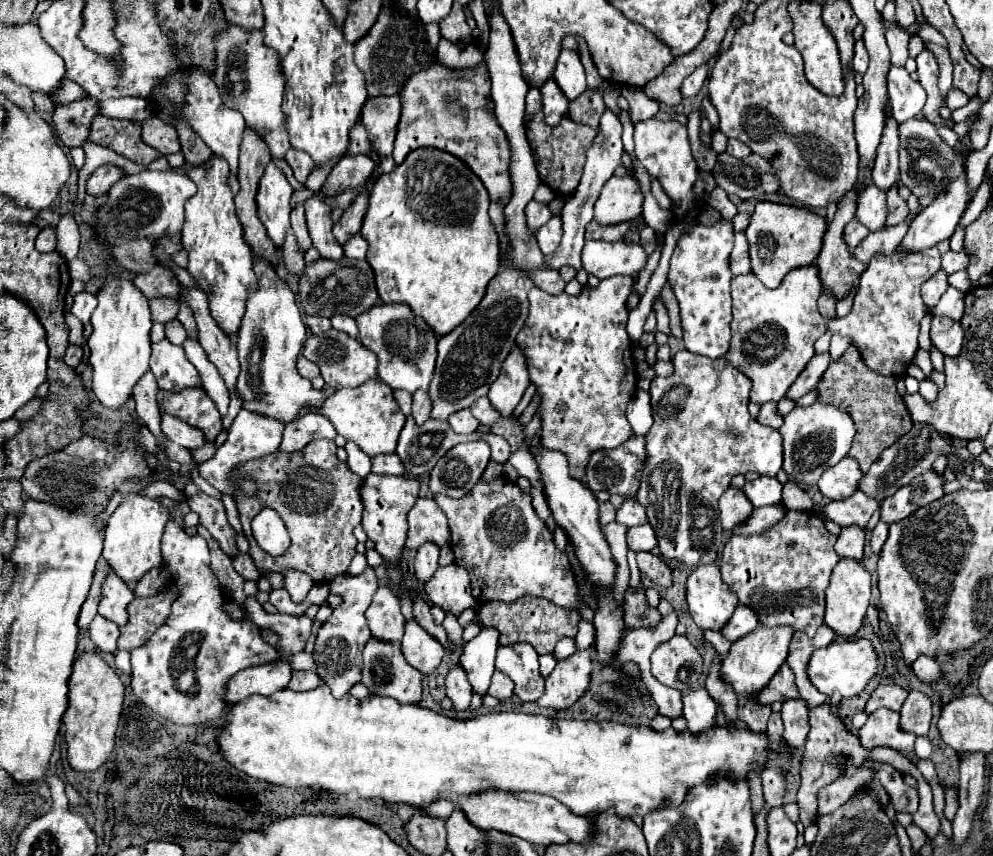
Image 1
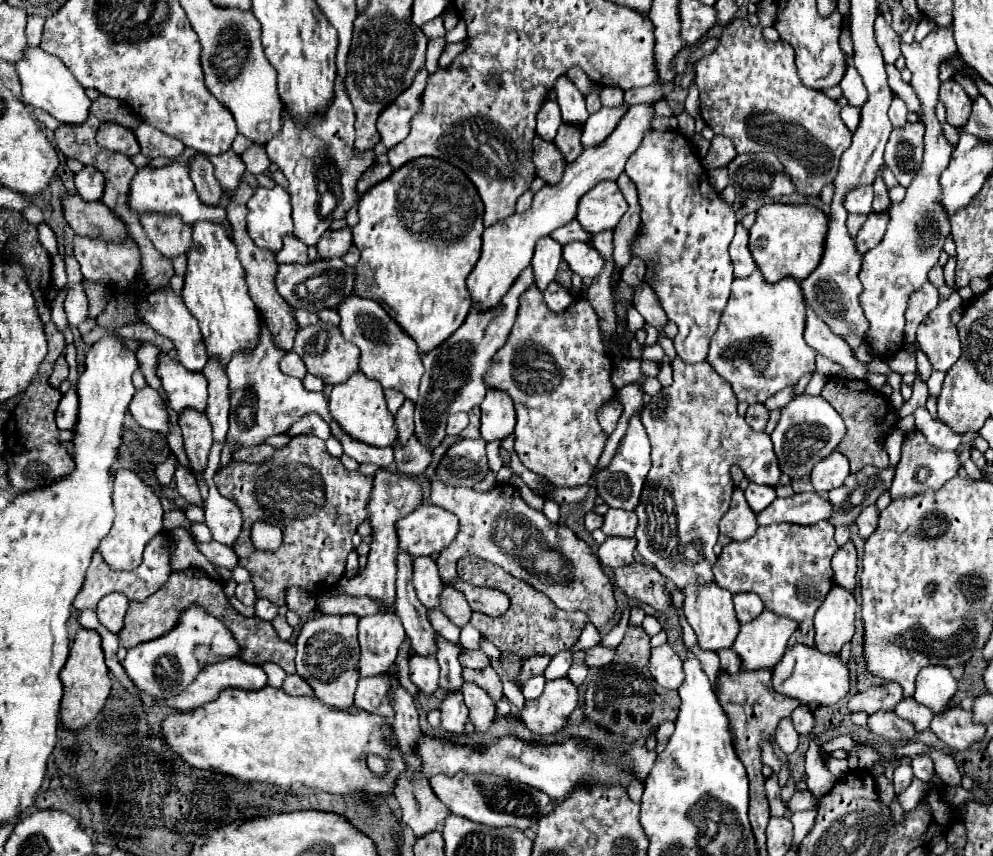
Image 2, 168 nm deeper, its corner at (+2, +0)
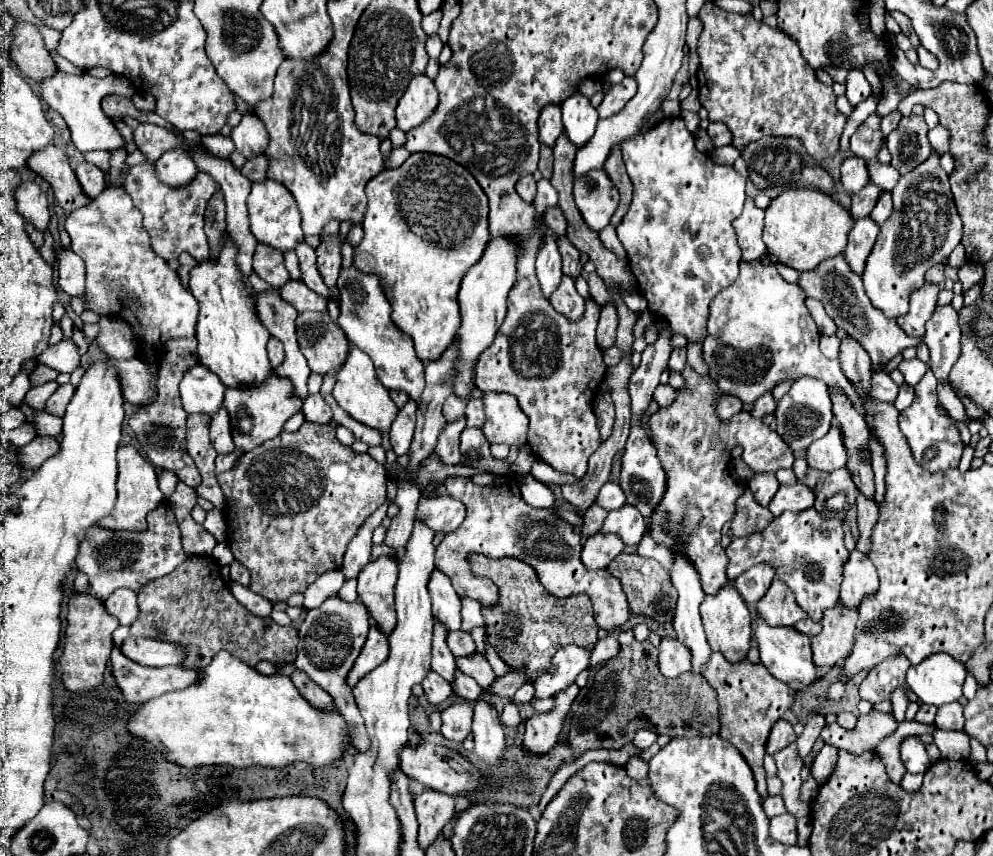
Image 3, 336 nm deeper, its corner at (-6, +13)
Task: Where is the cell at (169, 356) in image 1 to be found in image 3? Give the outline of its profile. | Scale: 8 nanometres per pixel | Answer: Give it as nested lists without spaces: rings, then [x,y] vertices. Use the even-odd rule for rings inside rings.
[[[196,365],[184,373],[184,379],[180,383],[182,407],[186,409],[188,415],[192,413],[214,415],[222,407],[224,391],[226,387],[214,373],[210,373],[202,365]]]

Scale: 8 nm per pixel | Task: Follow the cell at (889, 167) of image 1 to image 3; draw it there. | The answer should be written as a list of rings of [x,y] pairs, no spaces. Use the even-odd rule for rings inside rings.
[[[884,191],[884,193],[882,193],[882,197],[878,199],[876,207],[872,209],[870,217],[872,217],[872,221],[876,221],[878,225],[882,225],[882,223],[888,219],[888,215],[890,215],[890,213],[892,213],[892,197],[890,197],[890,193],[888,193],[888,191]]]

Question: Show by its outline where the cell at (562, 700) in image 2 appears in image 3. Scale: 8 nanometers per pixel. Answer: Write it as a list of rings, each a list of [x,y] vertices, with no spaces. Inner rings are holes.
[[[570,685],[566,691],[558,693],[554,697],[556,707],[548,713],[534,713],[526,723],[524,739],[522,739],[522,749],[534,755],[546,755],[558,741],[558,735],[562,731],[564,717],[572,705],[572,701],[578,695],[578,685]]]

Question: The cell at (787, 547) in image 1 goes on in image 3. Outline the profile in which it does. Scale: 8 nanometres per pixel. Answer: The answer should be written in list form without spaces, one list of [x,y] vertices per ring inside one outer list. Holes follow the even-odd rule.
[[[806,509],[800,513],[782,513],[776,517],[764,531],[754,533],[750,537],[738,539],[726,547],[728,563],[728,579],[734,581],[738,575],[748,571],[752,565],[770,563],[776,573],[792,581],[792,577],[800,571],[806,581],[800,579],[800,587],[794,589],[796,603],[808,613],[812,621],[820,621],[826,609],[832,609],[838,603],[838,591],[842,583],[842,567],[848,561],[848,549],[844,547],[844,529],[840,519],[822,519],[816,509]]]

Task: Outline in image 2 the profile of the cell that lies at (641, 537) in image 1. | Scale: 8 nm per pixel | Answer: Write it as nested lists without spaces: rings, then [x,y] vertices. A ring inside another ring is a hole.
[[[606,538],[606,542],[598,550],[600,564],[606,568],[620,568],[626,564],[634,562],[634,552],[636,552],[636,538]]]

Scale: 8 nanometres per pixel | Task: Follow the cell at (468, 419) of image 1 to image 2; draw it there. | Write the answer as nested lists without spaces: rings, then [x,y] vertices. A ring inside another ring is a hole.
[[[452,414],[448,418],[446,434],[460,434],[468,426],[468,414]]]

